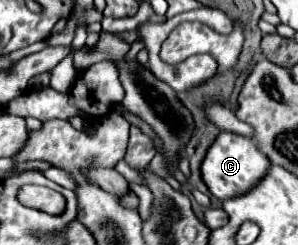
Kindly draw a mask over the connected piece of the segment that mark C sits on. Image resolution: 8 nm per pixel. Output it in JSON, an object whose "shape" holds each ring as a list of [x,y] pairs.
{"shape":[[[220,132],[212,146],[206,150],[206,156],[200,164],[200,174],[210,194],[218,200],[224,200],[250,190],[266,174],[268,166],[268,158],[256,148],[256,144],[250,138],[232,132]]]}

